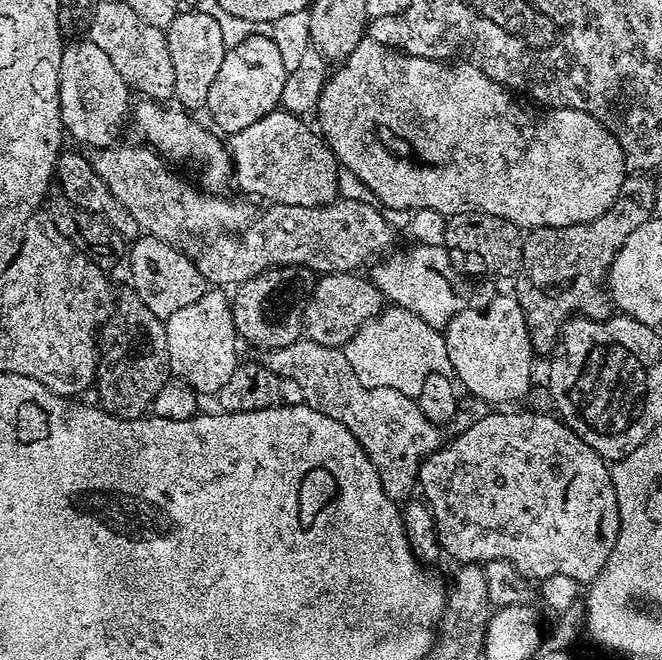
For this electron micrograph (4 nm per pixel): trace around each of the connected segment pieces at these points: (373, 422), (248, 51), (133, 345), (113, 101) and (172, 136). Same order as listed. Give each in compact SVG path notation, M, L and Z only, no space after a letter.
M301 338L285 348L265 351L262 363L281 378L287 377L287 372L292 372L293 382L300 387L300 392L304 395L301 396L303 403L326 414L326 418L334 418L334 422L342 422L342 426L346 426L346 430L350 430L350 434L354 434L354 438L362 446L362 450L368 455L370 462L374 462L382 486L391 500L400 502L403 496L417 491L420 464L428 456L433 456L435 452L441 451L442 443L440 444L441 429L427 420L426 415L413 397L389 388L366 387L358 378L358 374L354 374L348 361L347 351L339 348L327 348L307 338Z
M271 35L247 36L240 44L225 51L222 66L210 86L207 115L212 115L213 122L217 124L215 127L221 133L246 130L246 126L254 126L254 122L281 107L280 99L287 76L286 66L282 66L282 54L278 54L278 46L274 46Z
M131 290L119 293L120 316L98 333L100 360L96 364L94 393L99 407L117 420L139 420L151 409L156 395L170 380L165 321L155 316Z
M80 40L65 45L62 54L62 62L59 63L59 106L60 121L67 135L86 145L89 149L99 150L113 147L119 136L125 120L128 120L130 104L128 100L132 98L128 84L119 74L118 70L111 64L104 50L99 49L92 41Z
M142 100L132 112L143 140L150 148L154 149L165 161L175 164L190 158L192 161L204 166L200 178L201 187L208 192L220 192L220 189L230 184L233 177L231 151L227 145L222 144L222 139L215 131L210 132L196 118L188 112L178 108L168 109L167 105L159 101Z

